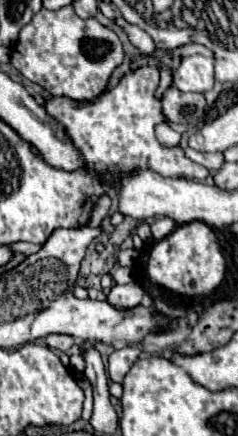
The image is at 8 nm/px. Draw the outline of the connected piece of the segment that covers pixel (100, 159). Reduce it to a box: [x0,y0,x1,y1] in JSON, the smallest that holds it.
[46,67,210,181]

